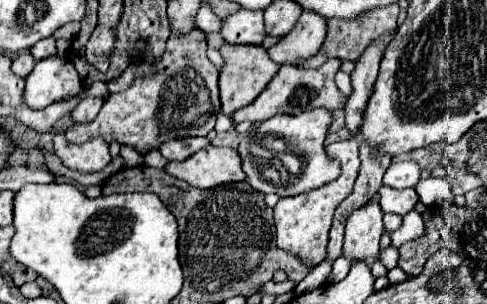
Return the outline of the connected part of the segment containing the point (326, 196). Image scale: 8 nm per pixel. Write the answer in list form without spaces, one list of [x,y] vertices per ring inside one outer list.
[[[355,136],[327,146],[327,154],[335,156],[341,162],[341,176],[335,182],[331,182],[319,190],[309,190],[309,192],[293,196],[293,198],[281,198],[277,202],[277,206],[273,208],[277,246],[281,250],[297,256],[303,264],[307,264],[307,268],[313,268],[325,260],[329,228],[331,228],[335,208],[339,206],[339,202],[343,202],[343,198],[347,198],[351,194],[353,184],[357,180],[359,164],[361,164],[359,162],[359,140],[355,140]]]

